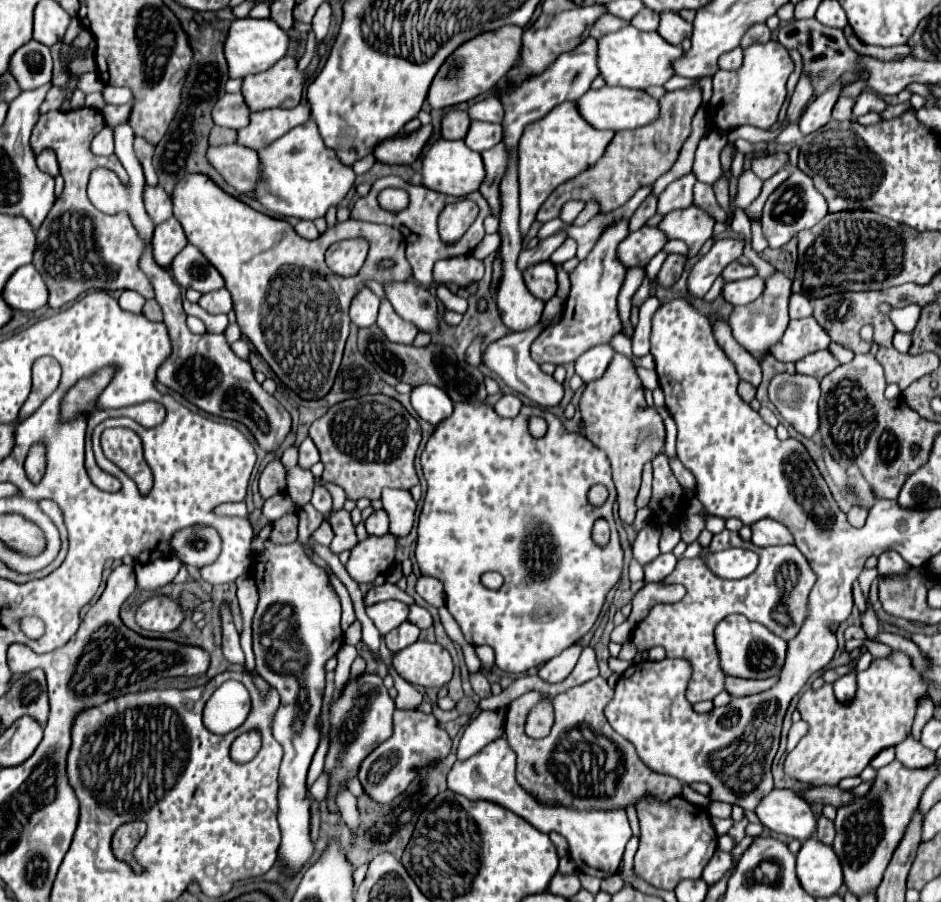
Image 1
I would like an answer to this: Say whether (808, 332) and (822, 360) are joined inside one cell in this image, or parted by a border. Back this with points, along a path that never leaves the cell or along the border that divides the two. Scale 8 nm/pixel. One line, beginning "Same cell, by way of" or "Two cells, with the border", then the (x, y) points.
Two cells, with the border (796, 364), (800, 359), (803, 359), (806, 355), (809, 355), (810, 353), (815, 353), (816, 351), (821, 351), (822, 349), (829, 348)

